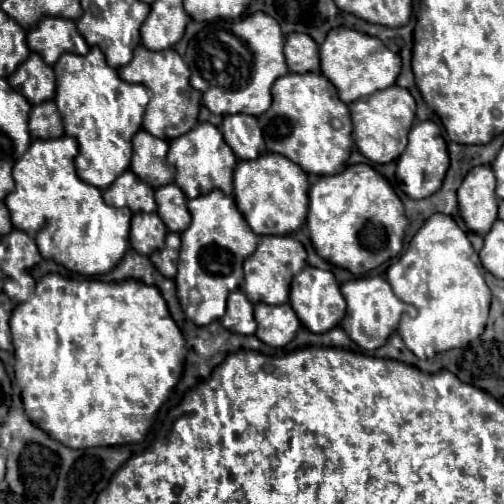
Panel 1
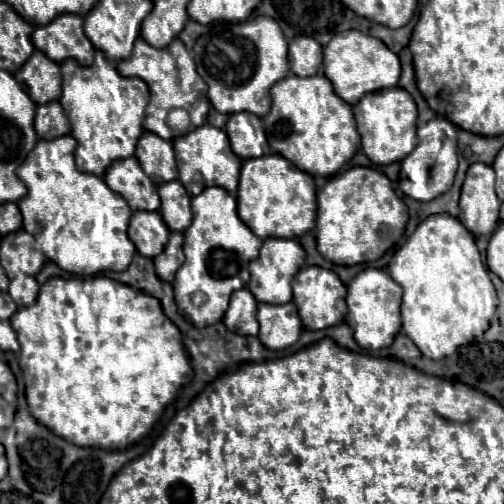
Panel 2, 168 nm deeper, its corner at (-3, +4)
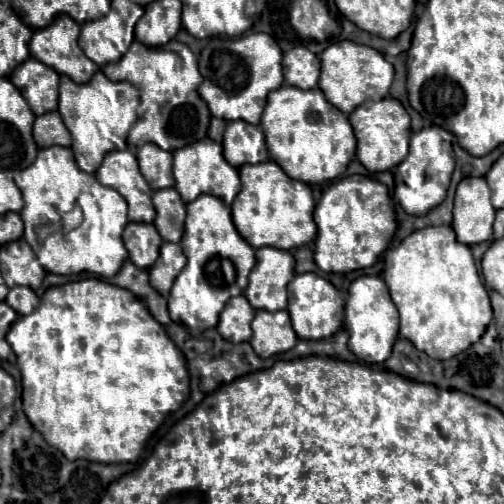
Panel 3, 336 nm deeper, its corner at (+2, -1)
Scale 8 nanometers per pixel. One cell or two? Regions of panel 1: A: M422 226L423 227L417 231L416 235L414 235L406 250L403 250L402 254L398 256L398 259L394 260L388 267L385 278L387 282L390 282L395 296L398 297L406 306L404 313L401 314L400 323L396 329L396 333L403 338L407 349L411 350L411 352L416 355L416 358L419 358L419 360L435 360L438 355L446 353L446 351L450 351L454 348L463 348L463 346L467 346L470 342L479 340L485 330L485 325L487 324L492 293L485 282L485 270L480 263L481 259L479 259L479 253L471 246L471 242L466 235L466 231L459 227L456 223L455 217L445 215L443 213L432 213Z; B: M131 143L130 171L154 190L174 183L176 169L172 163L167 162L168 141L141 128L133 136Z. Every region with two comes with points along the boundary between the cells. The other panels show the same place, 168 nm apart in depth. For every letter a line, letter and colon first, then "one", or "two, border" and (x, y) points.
A: one
B: one

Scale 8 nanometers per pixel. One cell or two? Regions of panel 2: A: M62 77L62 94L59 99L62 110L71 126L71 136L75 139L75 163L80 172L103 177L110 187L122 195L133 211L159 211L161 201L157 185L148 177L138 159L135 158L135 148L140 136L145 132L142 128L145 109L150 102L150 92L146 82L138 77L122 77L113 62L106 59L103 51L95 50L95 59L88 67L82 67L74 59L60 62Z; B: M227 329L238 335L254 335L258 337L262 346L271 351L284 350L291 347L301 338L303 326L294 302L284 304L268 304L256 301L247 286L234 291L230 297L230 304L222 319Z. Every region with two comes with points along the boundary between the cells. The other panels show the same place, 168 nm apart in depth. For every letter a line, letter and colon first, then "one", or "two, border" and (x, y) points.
A: two, border (134, 156), (114, 160), (105, 169), (103, 176)
B: two, border (259, 302), (255, 317), (258, 323), (257, 336)

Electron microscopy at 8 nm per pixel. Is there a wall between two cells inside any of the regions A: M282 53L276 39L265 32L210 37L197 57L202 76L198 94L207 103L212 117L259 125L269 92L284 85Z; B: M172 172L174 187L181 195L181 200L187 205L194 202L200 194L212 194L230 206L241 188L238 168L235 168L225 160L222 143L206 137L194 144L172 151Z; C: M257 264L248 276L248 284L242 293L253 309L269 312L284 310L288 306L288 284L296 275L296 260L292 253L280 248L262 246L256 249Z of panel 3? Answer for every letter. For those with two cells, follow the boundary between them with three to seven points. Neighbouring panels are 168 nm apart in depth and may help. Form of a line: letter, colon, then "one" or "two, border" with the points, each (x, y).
A: one
B: one
C: one

